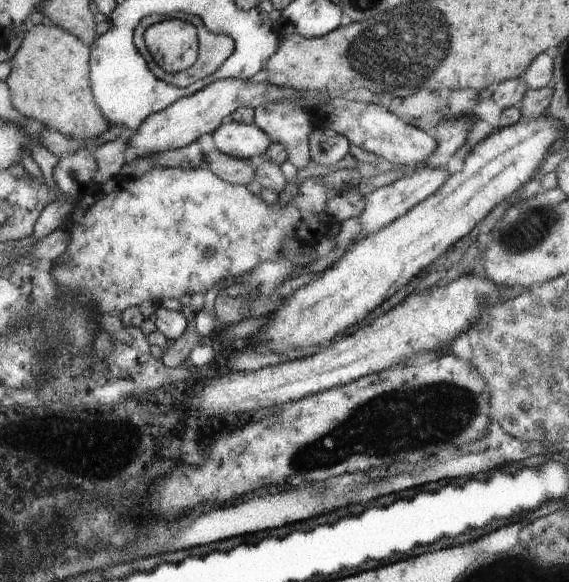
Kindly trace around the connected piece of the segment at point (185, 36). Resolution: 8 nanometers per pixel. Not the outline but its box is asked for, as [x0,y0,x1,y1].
[144,20,198,73]

